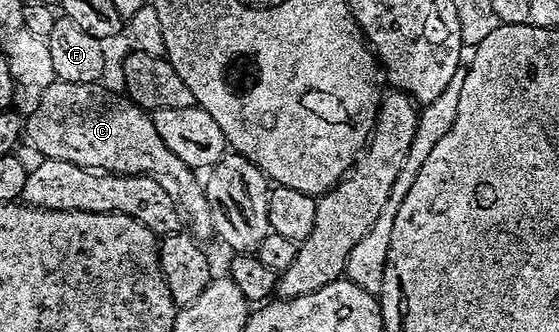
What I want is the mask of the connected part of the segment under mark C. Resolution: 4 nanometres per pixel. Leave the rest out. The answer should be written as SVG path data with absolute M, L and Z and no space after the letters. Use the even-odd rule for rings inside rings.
M55 81L40 97L36 111L25 120L24 135L28 143L40 149L48 159L56 161L72 161L72 165L86 167L90 171L101 171L112 175L151 175L154 180L167 191L188 228L189 234L195 240L206 241L213 236L214 225L213 212L209 199L206 196L206 188L198 181L195 168L186 167L168 145L156 133L156 125L153 118L129 97L113 95L108 88L102 87L101 82L96 83L63 83Z

